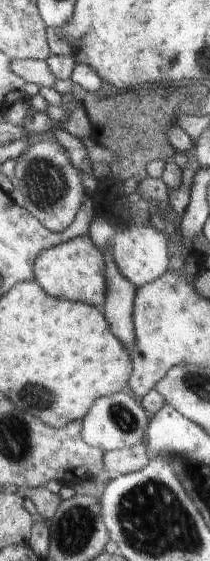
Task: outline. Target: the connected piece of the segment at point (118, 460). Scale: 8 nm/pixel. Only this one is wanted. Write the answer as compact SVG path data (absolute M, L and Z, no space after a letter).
M139 441L133 446L112 450L104 453L103 464L105 470L112 477L116 475L131 474L147 466L149 462L147 448L144 441Z

